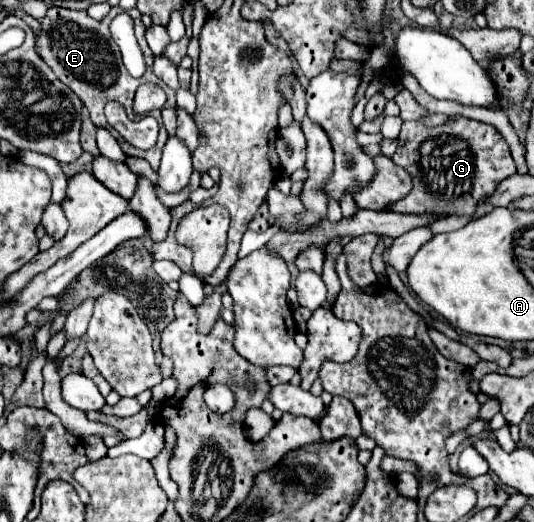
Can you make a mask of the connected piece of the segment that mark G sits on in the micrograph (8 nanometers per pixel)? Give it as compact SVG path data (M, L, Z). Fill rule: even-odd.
M449 115L443 125L435 127L427 127L421 119L405 121L395 157L391 159L411 175L413 189L387 211L407 215L473 215L503 179L517 173L509 145L501 133L489 123L463 115Z

